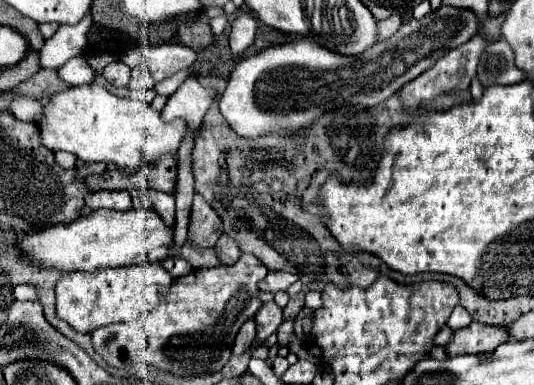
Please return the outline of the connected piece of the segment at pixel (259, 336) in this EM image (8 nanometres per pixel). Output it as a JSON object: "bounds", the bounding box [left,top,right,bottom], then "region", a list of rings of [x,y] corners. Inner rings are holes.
{"bounds":[254,302,282,342],"region":[[[268,302],[258,310],[254,322],[256,322],[256,340],[264,342],[282,324],[282,308],[276,302]]]}

